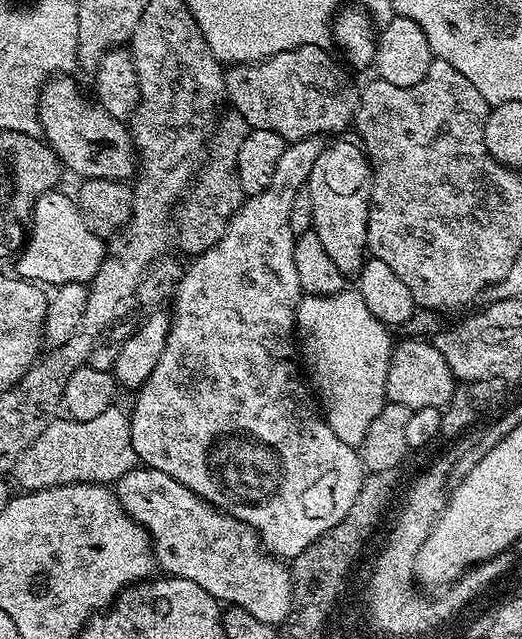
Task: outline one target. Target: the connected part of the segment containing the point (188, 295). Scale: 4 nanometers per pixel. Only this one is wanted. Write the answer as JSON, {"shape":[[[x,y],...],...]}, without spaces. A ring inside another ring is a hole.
{"shape":[[[322,136],[306,137],[301,141],[288,144],[286,151],[277,162],[277,171],[273,171],[273,183],[265,187],[257,195],[247,197],[240,209],[231,216],[225,235],[209,251],[198,254],[190,266],[184,268],[179,278],[177,292],[174,294],[175,313],[170,314],[171,330],[165,339],[165,351],[161,351],[161,359],[157,359],[157,367],[153,367],[153,375],[138,390],[135,410],[130,410],[131,438],[136,458],[146,468],[165,471],[177,483],[189,487],[203,501],[210,503],[214,509],[228,513],[233,519],[245,523],[259,534],[262,548],[266,552],[280,558],[290,559],[305,551],[311,543],[329,531],[334,524],[339,524],[346,518],[346,513],[353,506],[361,491],[365,470],[363,458],[357,452],[356,446],[346,445],[329,427],[326,416],[321,412],[304,374],[301,372],[301,361],[297,356],[297,337],[295,327],[295,312],[301,298],[304,296],[301,283],[297,283],[297,266],[293,263],[293,247],[296,234],[289,227],[289,211],[293,208],[293,199],[306,186],[313,171],[313,163],[323,154],[325,141]]]}

